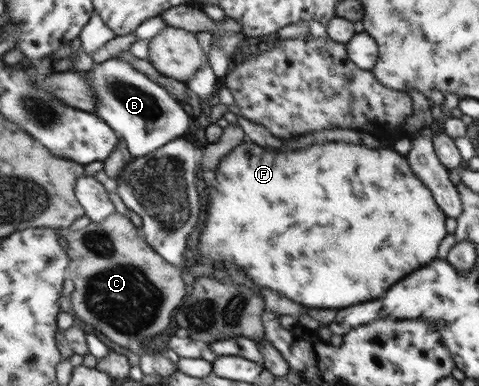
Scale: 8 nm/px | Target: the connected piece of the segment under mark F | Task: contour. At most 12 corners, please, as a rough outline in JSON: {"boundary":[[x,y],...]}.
{"boundary":[[246,139],[198,250],[305,308],[449,234],[393,147]]}

